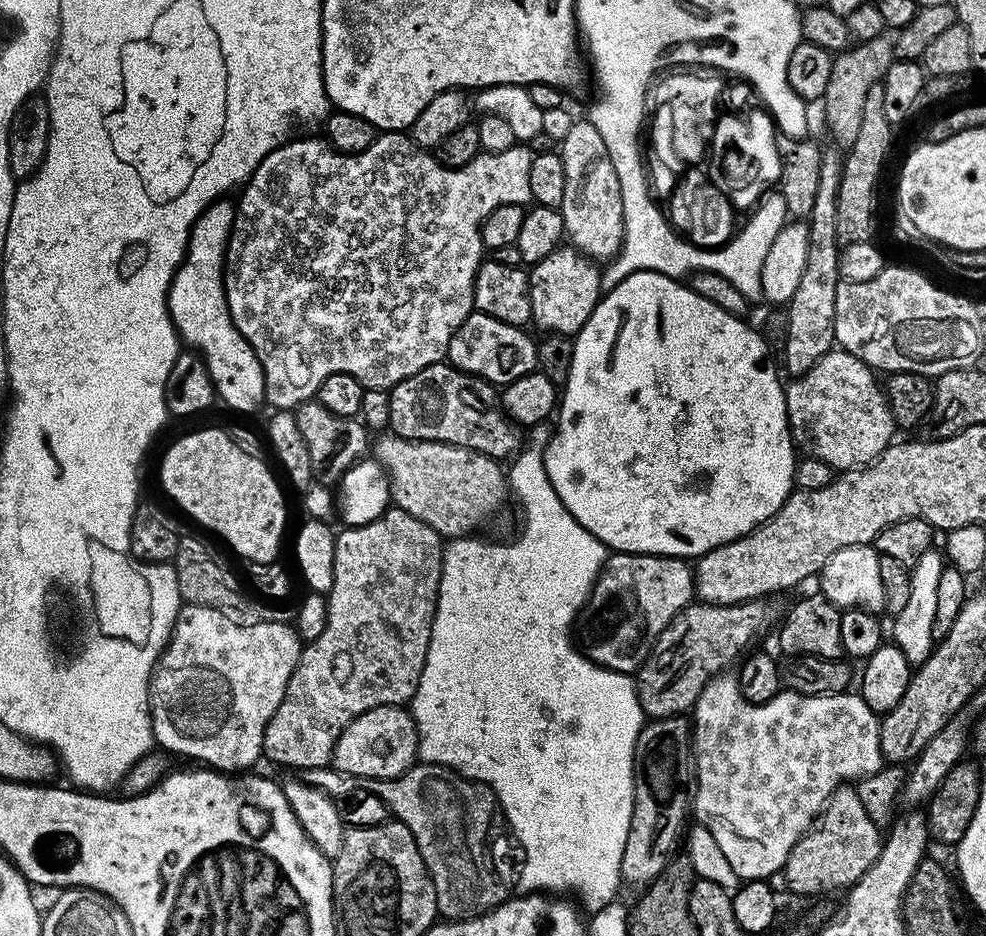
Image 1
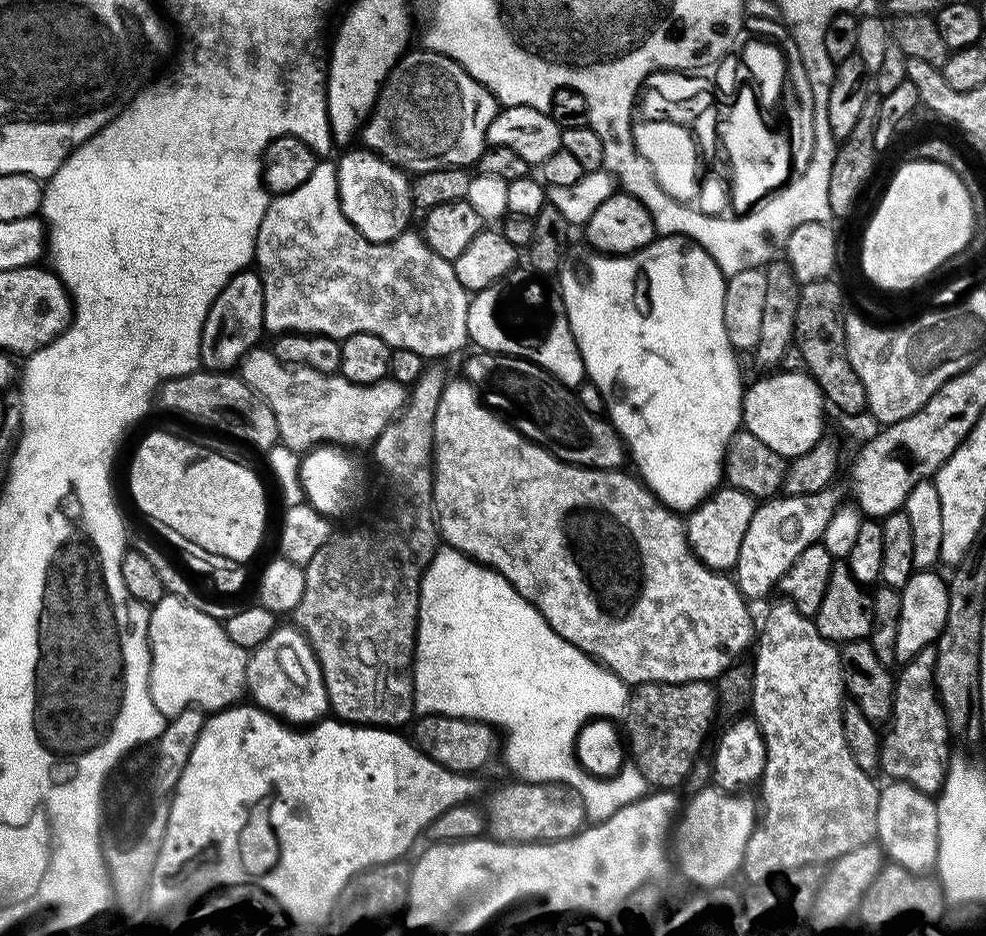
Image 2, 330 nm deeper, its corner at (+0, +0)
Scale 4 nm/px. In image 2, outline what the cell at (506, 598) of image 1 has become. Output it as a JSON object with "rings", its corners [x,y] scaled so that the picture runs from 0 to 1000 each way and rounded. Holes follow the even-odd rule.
{"rings":[[[450,583],[443,589],[426,623],[426,659],[422,661],[420,748],[423,753],[430,752],[431,762],[468,765],[470,769],[498,774],[509,783],[509,808],[511,803],[516,823],[523,828],[520,830],[537,838],[577,838],[592,854],[593,869],[608,878],[650,854],[655,839],[644,818],[636,818],[626,829],[608,833],[586,813],[582,802],[585,786],[597,771],[608,770],[611,767],[608,765],[632,766],[638,743],[638,732],[570,683],[547,652],[517,626],[513,616],[459,585]]]}

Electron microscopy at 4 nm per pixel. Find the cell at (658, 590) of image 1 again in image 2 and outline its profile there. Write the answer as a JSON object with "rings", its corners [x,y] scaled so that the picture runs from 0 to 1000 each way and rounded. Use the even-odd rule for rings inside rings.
{"rings":[[[737,519],[727,521],[718,533],[697,548],[696,567],[703,592],[725,611],[737,612],[745,608],[753,575],[757,575],[757,562],[761,562],[761,553],[765,553],[768,542],[765,531],[753,524]]]}

